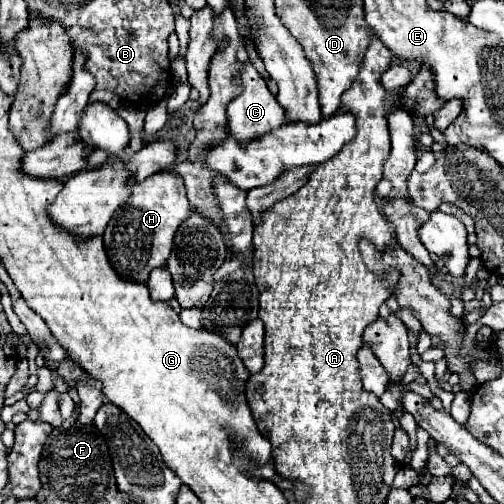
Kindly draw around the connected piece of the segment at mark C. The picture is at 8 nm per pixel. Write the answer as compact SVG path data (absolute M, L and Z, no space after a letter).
M247 64L241 74L243 80L243 94L231 100L227 108L227 118L229 118L229 134L237 138L237 142L253 142L253 138L261 138L261 134L267 134L269 130L277 130L277 126L285 124L285 110L279 106L275 96L267 90L265 80L259 76L259 72Z

